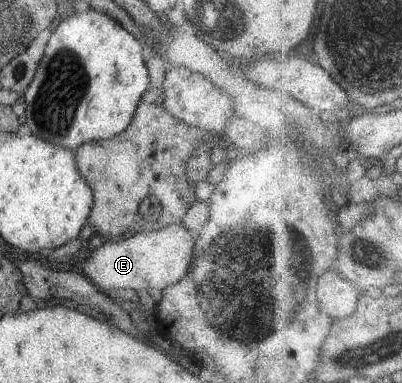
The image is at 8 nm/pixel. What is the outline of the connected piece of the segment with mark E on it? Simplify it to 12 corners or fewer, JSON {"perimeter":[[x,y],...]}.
{"perimeter":[[184,225],[105,241],[74,268],[104,293],[175,285],[193,258]]}

